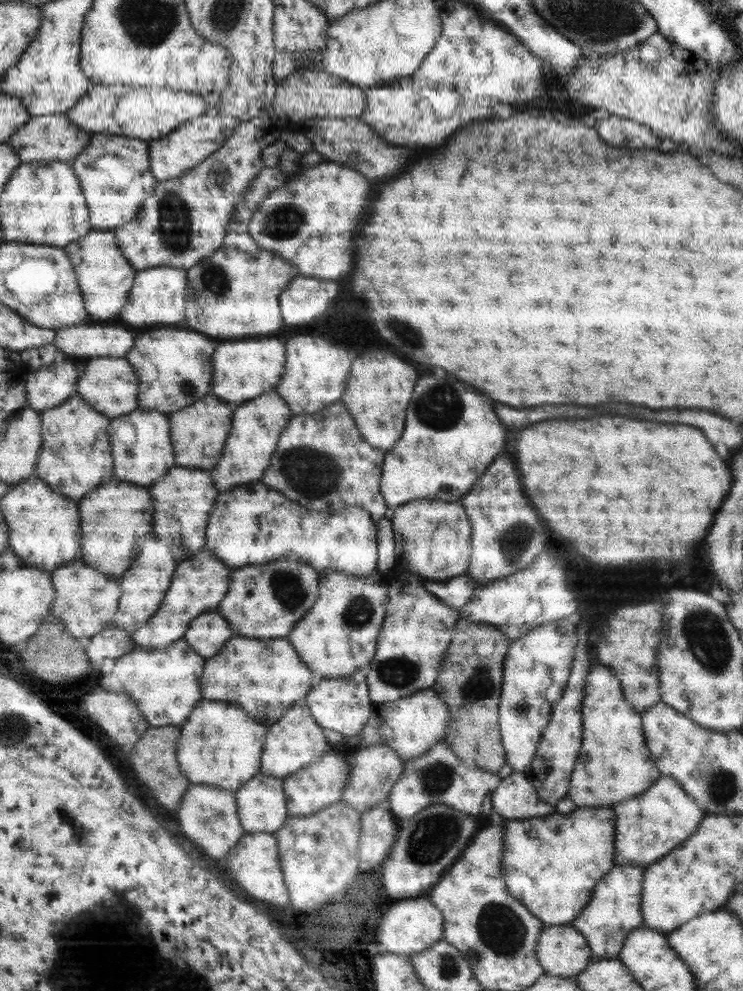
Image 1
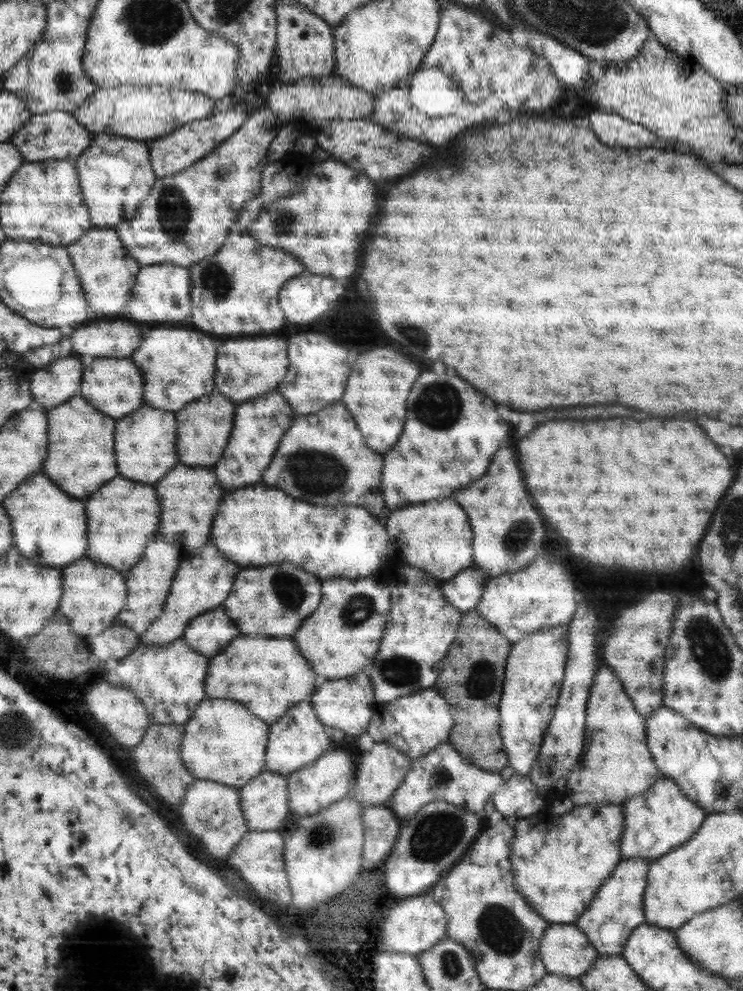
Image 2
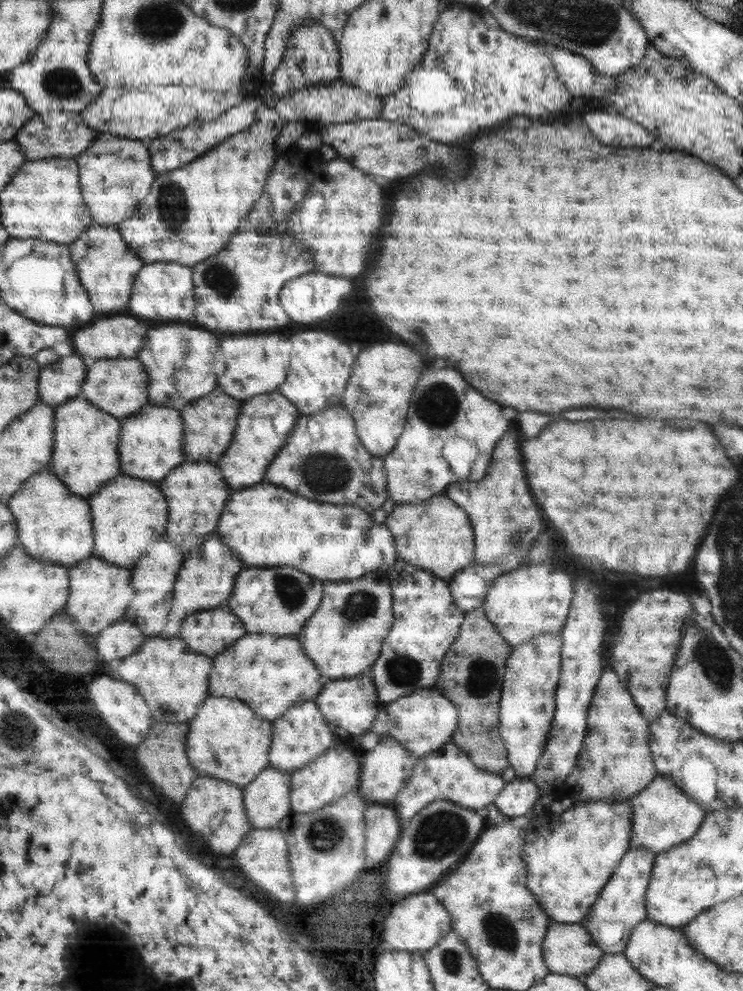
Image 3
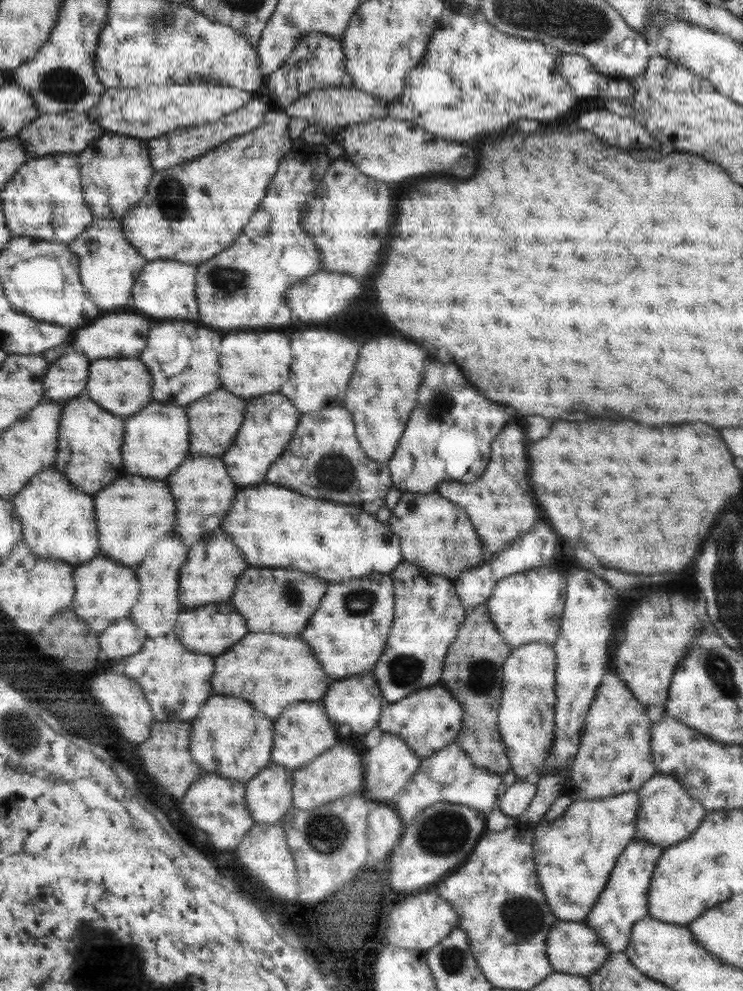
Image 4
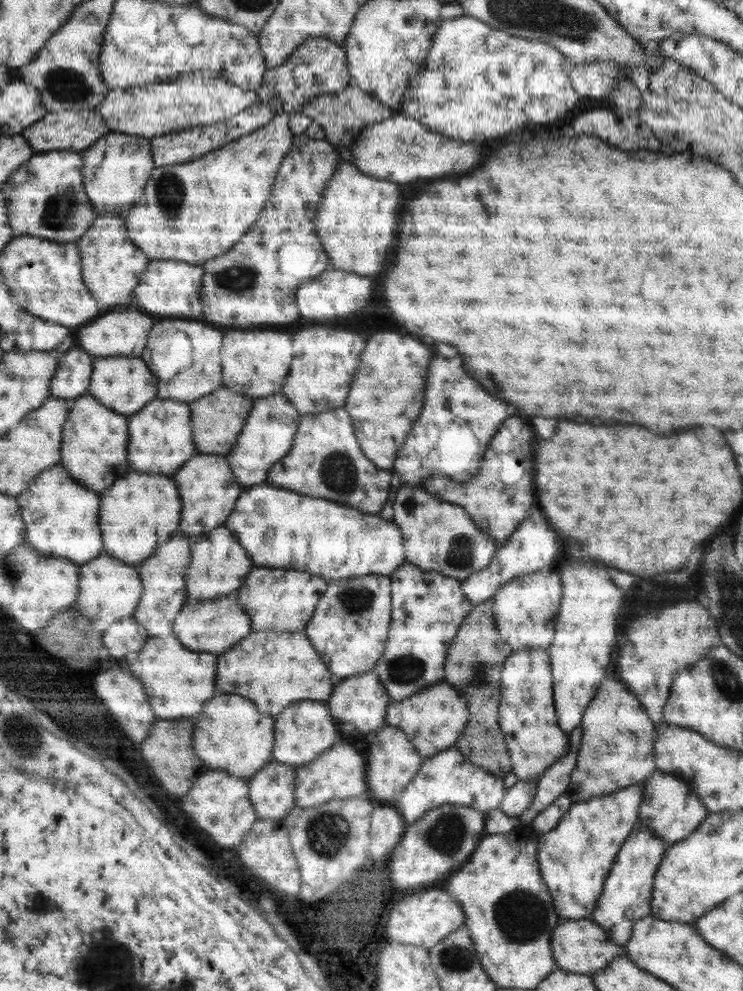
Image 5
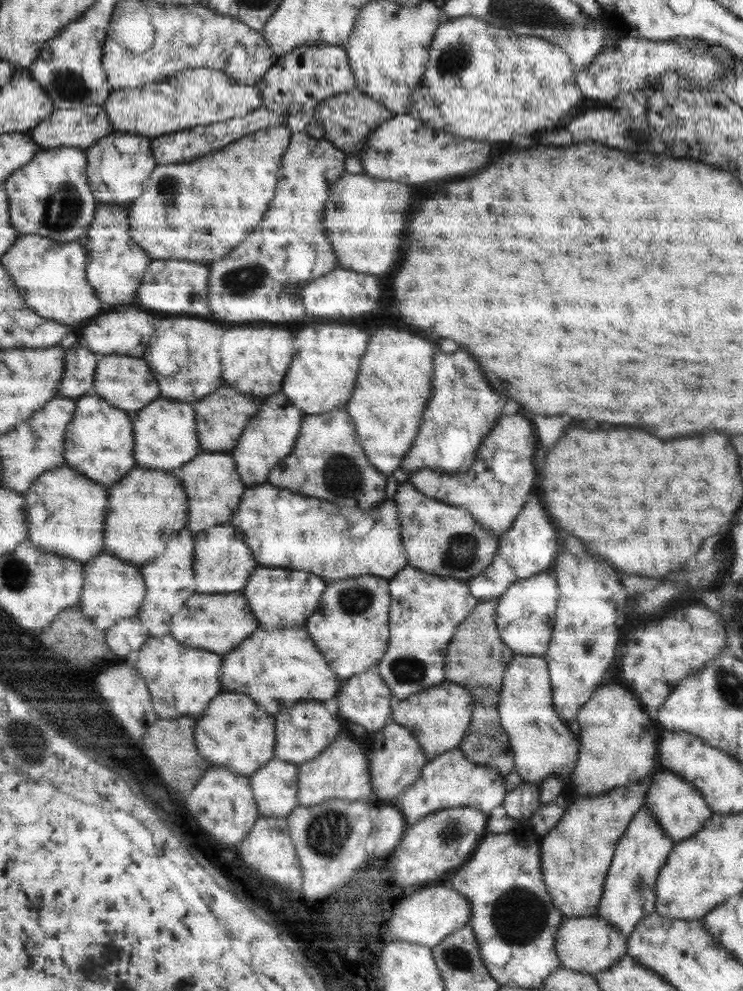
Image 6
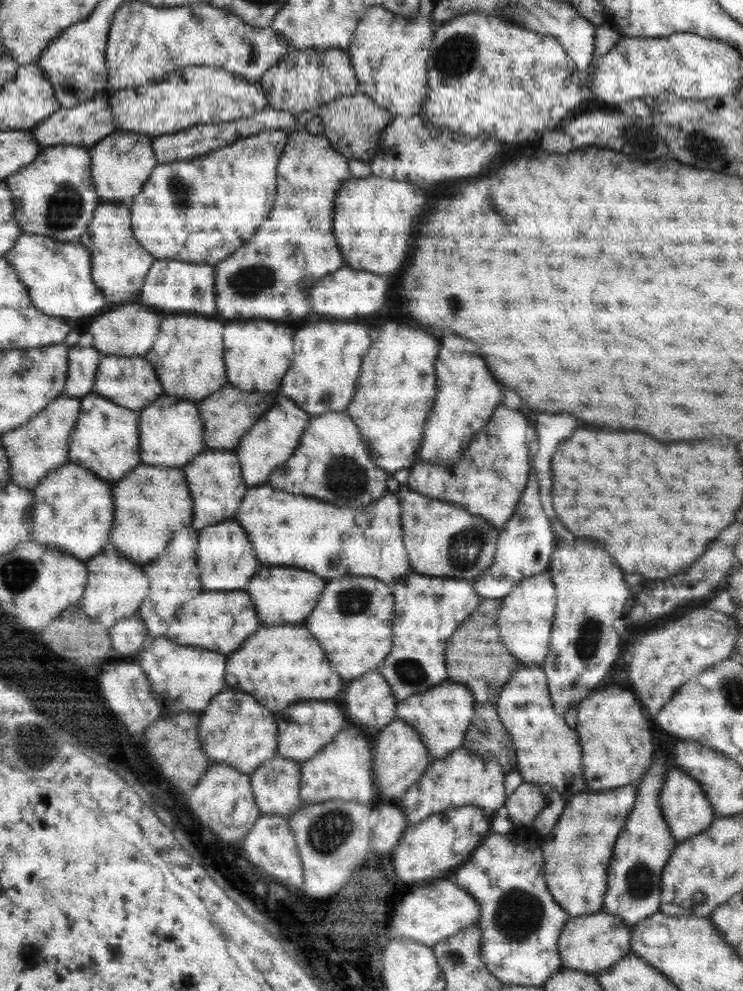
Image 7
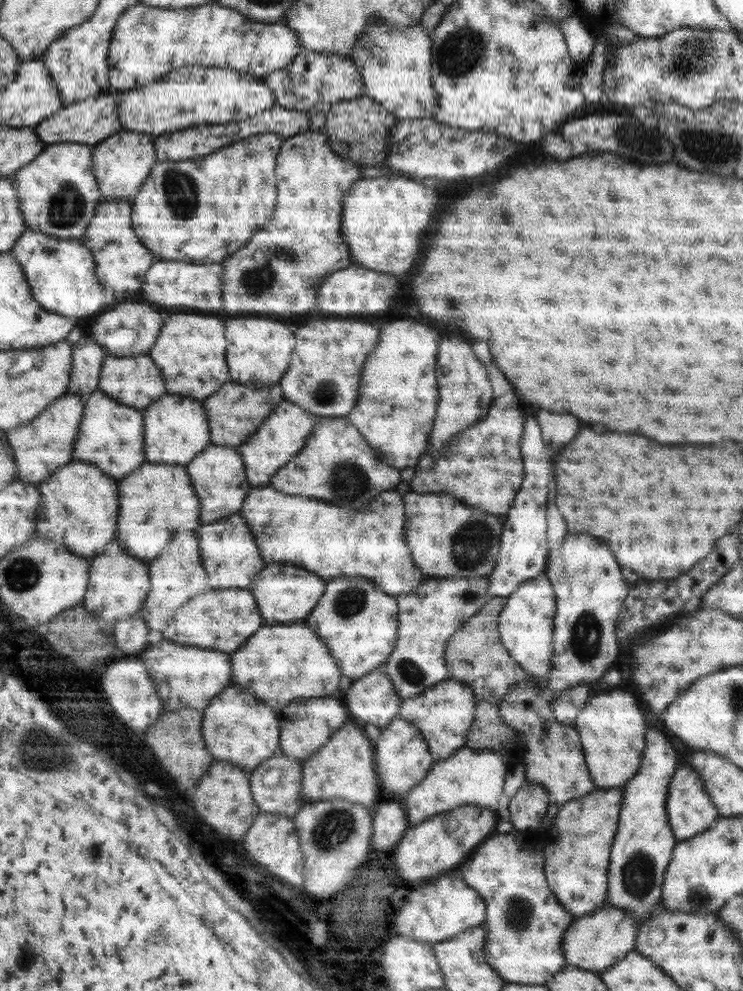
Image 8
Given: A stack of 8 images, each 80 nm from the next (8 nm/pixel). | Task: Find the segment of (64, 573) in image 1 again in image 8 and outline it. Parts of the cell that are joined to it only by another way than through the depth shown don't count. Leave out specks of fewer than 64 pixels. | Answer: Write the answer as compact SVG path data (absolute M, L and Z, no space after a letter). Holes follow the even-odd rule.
M117 540L105 545L103 554L91 558L88 568L89 584L83 598L83 608L91 616L101 616L105 620L119 620L125 616L135 616L141 610L141 604L149 592L149 576L147 568L141 560L127 554L127 549Z

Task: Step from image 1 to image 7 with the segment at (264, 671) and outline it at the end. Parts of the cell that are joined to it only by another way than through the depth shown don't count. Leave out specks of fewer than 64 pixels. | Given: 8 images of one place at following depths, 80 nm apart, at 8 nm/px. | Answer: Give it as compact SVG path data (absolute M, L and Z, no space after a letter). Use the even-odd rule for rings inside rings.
M261 626L225 662L225 687L253 696L274 714L283 711L291 700L327 700L341 688L339 676L327 664L319 644L299 626Z

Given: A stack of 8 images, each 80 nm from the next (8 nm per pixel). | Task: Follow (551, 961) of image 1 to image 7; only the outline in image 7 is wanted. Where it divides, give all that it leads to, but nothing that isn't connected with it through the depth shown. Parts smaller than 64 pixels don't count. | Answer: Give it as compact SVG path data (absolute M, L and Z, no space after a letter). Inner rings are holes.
M603 910L595 911L588 915L570 916L565 926L561 929L559 938L557 939L558 956L562 968L596 975L604 971L607 967L613 967L613 964L616 964L629 952L630 929L631 928L620 924L620 920L617 917Z

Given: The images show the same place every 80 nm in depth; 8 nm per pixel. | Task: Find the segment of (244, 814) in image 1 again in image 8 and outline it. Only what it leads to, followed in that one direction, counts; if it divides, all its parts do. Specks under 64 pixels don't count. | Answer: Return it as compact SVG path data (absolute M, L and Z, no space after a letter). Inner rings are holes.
M277 753L262 760L255 769L247 774L247 777L249 778L252 799L260 811L280 814L292 819L305 803L301 792L302 766L298 759Z

